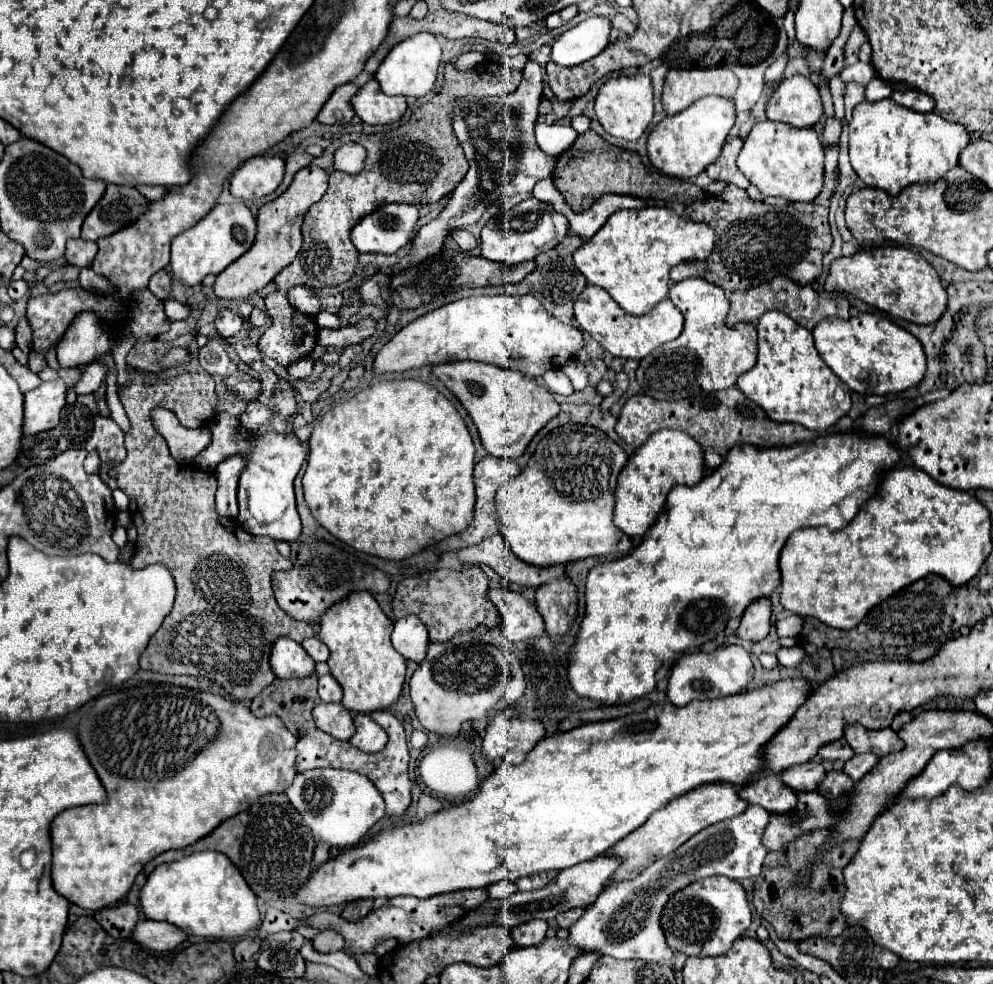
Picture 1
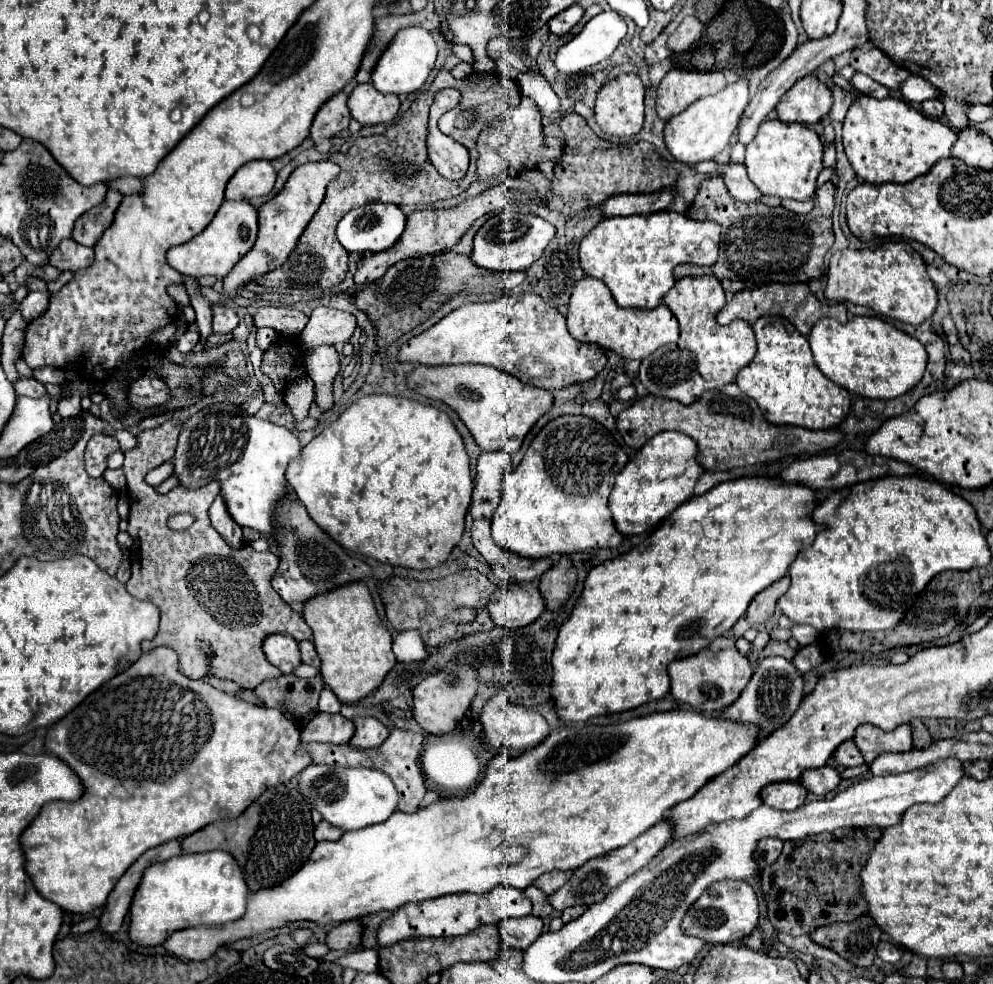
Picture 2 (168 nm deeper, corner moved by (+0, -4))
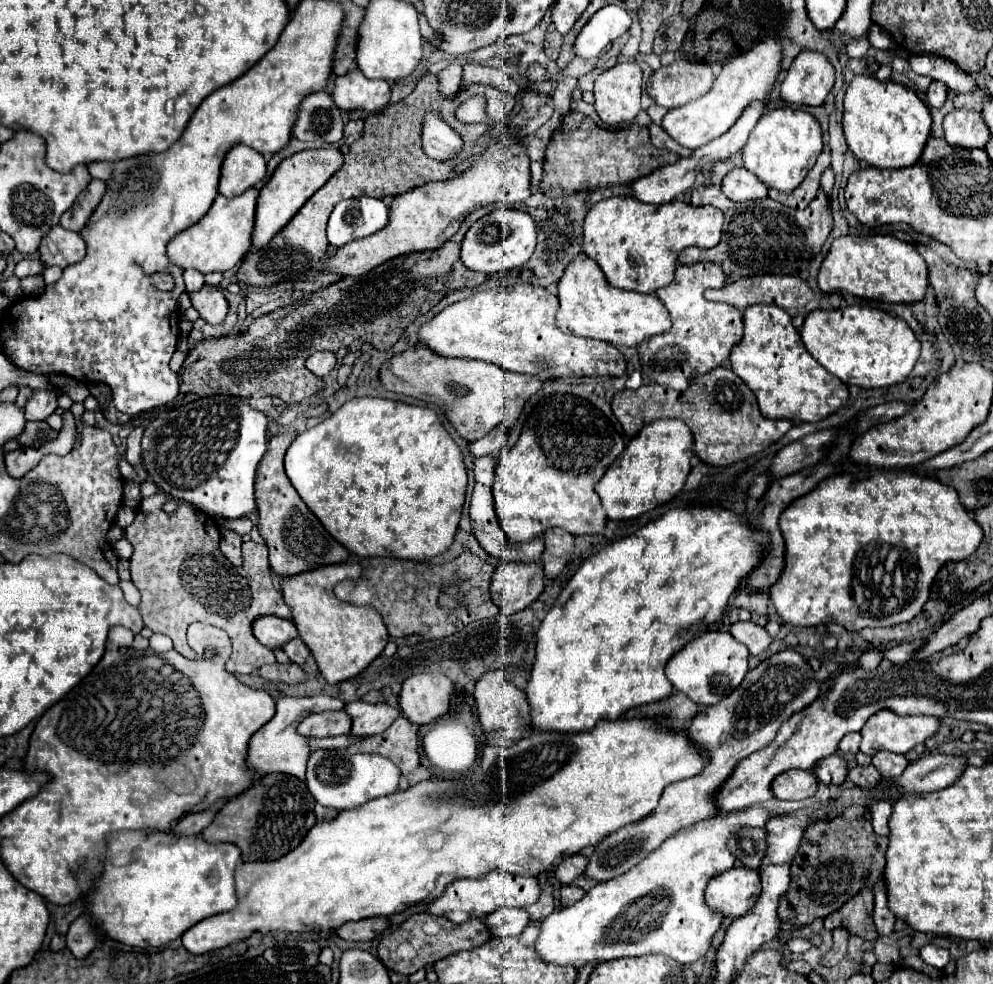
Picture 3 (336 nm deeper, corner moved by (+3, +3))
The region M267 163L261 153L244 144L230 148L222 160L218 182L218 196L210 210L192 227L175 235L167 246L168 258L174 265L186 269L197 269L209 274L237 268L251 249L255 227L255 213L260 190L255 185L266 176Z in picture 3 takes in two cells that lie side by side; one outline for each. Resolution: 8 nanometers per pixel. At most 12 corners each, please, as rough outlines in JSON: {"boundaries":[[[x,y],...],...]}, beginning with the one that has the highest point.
{"boundaries":[[[244,144],[222,160],[218,193],[236,197],[266,176],[261,153]],[[260,190],[215,197],[167,246],[174,265],[209,274],[251,249]]]}

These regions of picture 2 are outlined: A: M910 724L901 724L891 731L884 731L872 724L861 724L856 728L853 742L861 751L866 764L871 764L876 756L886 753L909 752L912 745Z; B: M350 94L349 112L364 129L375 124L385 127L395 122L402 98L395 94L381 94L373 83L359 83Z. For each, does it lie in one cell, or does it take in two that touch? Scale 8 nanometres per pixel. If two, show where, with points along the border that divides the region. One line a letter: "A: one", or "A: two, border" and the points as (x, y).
A: one
B: one

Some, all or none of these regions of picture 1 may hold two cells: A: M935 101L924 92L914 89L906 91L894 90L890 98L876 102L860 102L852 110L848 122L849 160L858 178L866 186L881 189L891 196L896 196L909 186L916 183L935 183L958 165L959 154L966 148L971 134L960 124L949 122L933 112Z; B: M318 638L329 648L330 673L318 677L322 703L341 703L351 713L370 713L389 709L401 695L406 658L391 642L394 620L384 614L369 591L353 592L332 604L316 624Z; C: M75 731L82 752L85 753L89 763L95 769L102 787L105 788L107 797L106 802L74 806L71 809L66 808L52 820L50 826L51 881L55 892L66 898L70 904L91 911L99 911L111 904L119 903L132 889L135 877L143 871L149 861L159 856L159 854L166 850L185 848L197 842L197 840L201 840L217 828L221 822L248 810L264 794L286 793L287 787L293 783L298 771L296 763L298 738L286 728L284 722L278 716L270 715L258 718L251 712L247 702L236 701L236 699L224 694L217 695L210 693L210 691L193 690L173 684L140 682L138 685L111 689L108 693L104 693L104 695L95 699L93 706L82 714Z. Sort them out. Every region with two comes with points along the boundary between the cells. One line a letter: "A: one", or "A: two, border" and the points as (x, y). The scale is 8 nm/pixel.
A: two, border (890, 99), (919, 112), (932, 112)
B: two, border (330, 672), (330, 675), (341, 689), (341, 702)
C: one

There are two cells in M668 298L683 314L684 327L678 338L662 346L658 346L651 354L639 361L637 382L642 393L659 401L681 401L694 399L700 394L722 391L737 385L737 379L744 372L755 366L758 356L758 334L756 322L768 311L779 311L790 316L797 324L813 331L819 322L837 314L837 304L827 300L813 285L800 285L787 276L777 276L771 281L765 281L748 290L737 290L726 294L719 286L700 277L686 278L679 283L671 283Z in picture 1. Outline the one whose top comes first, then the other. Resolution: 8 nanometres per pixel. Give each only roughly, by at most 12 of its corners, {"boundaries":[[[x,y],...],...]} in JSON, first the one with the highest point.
{"boundaries":[[[777,276],[728,294],[726,323],[779,311],[813,331],[837,304]],[[671,283],[678,338],[639,361],[642,393],[681,401],[736,386],[756,325],[728,325],[728,294]]]}

